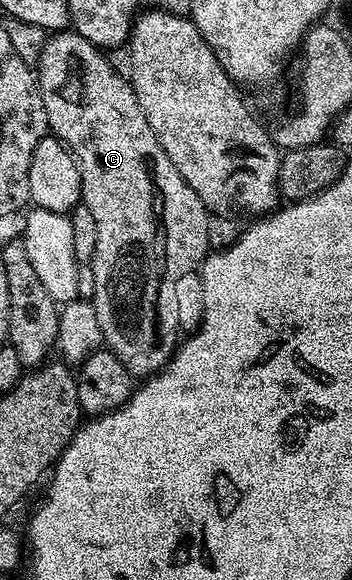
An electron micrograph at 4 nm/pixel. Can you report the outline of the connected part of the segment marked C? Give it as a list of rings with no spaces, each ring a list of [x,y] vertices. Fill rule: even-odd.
[[[56,32],[45,41],[40,53],[40,60],[34,67],[36,84],[40,87],[42,104],[46,108],[49,131],[72,151],[72,155],[75,156],[76,162],[80,165],[80,197],[82,204],[86,208],[90,208],[90,213],[94,215],[94,228],[98,228],[98,240],[94,244],[94,256],[91,264],[94,272],[94,292],[90,301],[93,308],[98,312],[98,324],[102,328],[102,336],[104,337],[103,345],[111,350],[114,356],[118,356],[118,360],[122,360],[122,364],[128,369],[129,374],[143,380],[155,374],[157,370],[161,370],[164,363],[169,359],[164,354],[164,346],[156,346],[156,334],[152,334],[152,286],[156,286],[156,274],[152,274],[152,258],[148,258],[148,242],[152,242],[152,206],[148,206],[148,202],[152,202],[152,194],[156,194],[156,190],[152,190],[152,186],[156,186],[156,182],[164,182],[164,186],[168,186],[168,182],[172,182],[172,186],[180,186],[180,190],[176,190],[176,194],[180,194],[180,206],[188,206],[188,185],[183,176],[174,168],[170,156],[166,156],[154,128],[150,128],[144,110],[138,104],[138,96],[132,91],[131,81],[125,75],[123,78],[108,63],[108,58],[104,55],[107,53],[97,46],[91,37],[83,38],[80,35],[83,33],[72,33],[76,34],[68,35],[68,32]],[[116,281],[125,282],[128,286],[116,286]]]

